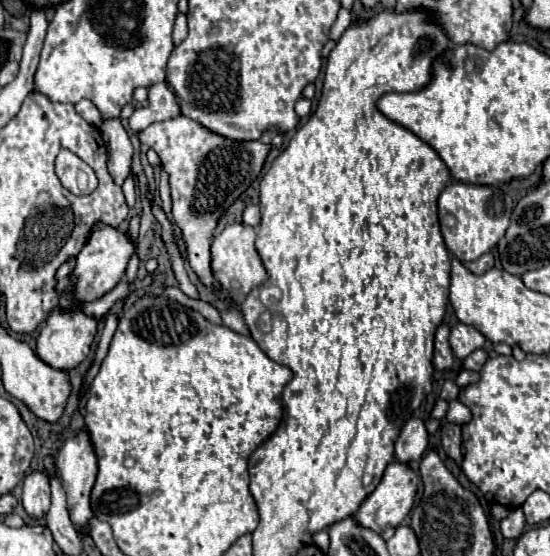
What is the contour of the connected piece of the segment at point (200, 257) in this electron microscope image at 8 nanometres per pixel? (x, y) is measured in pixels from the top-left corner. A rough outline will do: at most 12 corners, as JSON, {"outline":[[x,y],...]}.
{"outline":[[184,115],[140,141],[168,173],[172,219],[204,287],[210,245],[260,175],[262,141],[234,141]]}

